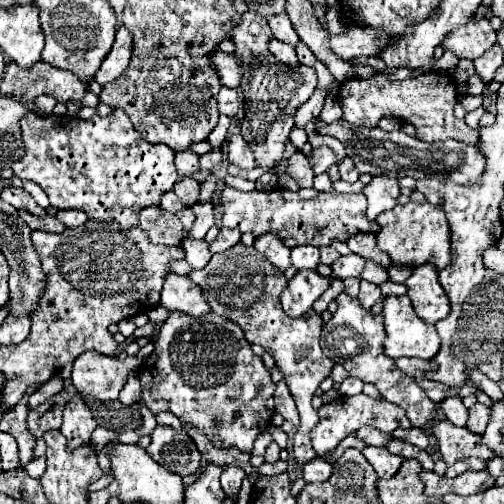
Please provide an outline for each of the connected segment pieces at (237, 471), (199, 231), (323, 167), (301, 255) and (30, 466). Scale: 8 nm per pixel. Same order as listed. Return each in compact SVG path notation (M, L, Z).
M224 464L222 466L222 474L220 474L220 484L222 484L222 490L232 496L232 494L238 494L240 490L240 484L242 484L242 478L246 478L246 472L244 468L240 466L234 466L234 464Z
M204 202L204 204L194 204L192 210L196 214L196 222L188 234L192 238L204 238L206 230L210 230L214 226L214 206L212 206L212 202Z
M320 146L320 148L316 148L314 152L312 152L312 156L310 156L310 164L312 164L312 170L314 170L314 174L322 174L322 172L326 172L332 164L336 164L338 160L336 160L336 154L328 148L328 146Z
M298 246L298 248L292 248L292 266L298 268L298 270L316 270L316 266L320 264L320 248L316 246Z
M45 456L38 457L31 462L29 462L26 466L22 466L24 472L26 472L29 476L35 475L34 477L41 476L46 469L46 458Z

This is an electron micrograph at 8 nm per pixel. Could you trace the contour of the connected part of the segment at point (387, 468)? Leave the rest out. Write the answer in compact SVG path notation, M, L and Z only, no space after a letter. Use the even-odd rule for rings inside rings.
M366 446L364 456L374 466L378 478L392 478L404 462L404 458L390 454L386 448L378 448L378 446Z

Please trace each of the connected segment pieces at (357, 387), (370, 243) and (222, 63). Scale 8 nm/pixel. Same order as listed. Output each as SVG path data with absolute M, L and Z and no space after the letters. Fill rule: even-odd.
M348 378L346 382L340 384L340 394L342 396L356 396L362 392L362 386L364 382L362 380L356 380L356 378Z
M356 234L354 238L350 238L348 242L348 248L354 252L354 254L360 254L364 258L374 258L376 262L380 262L382 266L390 266L392 260L388 258L388 254L384 254L384 250L380 250L376 246L376 234Z
M216 52L212 54L212 66L216 66L216 72L222 78L222 84L228 88L236 88L242 80L242 62L236 58L236 54Z

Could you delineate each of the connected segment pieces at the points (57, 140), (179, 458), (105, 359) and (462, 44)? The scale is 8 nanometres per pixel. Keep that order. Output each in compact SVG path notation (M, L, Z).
M112 110L108 116L96 114L89 120L69 116L66 124L64 116L56 116L56 114L38 116L34 112L28 112L20 120L20 130L22 130L26 154L12 166L12 170L18 178L36 182L46 192L50 206L58 210L78 208L84 210L92 220L118 220L120 226L132 228L138 226L140 210L146 206L158 206L162 194L170 192L176 180L180 180L174 168L174 150L168 148L166 144L146 142L134 130L124 110Z
M156 426L146 452L166 470L188 476L200 466L200 452L186 432L176 432L170 426Z
M84 352L74 360L72 368L72 384L76 390L84 396L88 394L90 398L100 398L100 400L118 400L118 392L124 388L128 374L138 369L140 363L136 356L127 356L125 360L118 360L114 356L104 356L96 352Z
M486 18L472 20L468 26L458 28L444 40L444 50L454 52L456 58L474 60L476 56L482 56L490 46L496 42L496 32L492 30L490 22Z

